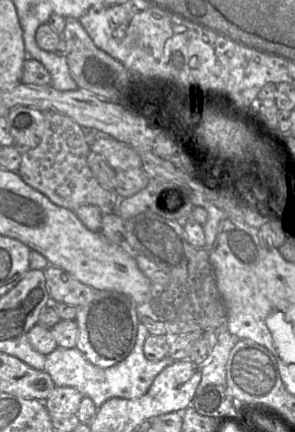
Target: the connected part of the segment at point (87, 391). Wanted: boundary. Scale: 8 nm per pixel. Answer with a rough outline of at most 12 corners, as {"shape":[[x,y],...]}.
{"shape":[[139,317],[136,342],[102,369],[77,348],[46,355],[56,387],[73,387],[97,408],[111,398],[138,399],[174,361],[151,362]]}

